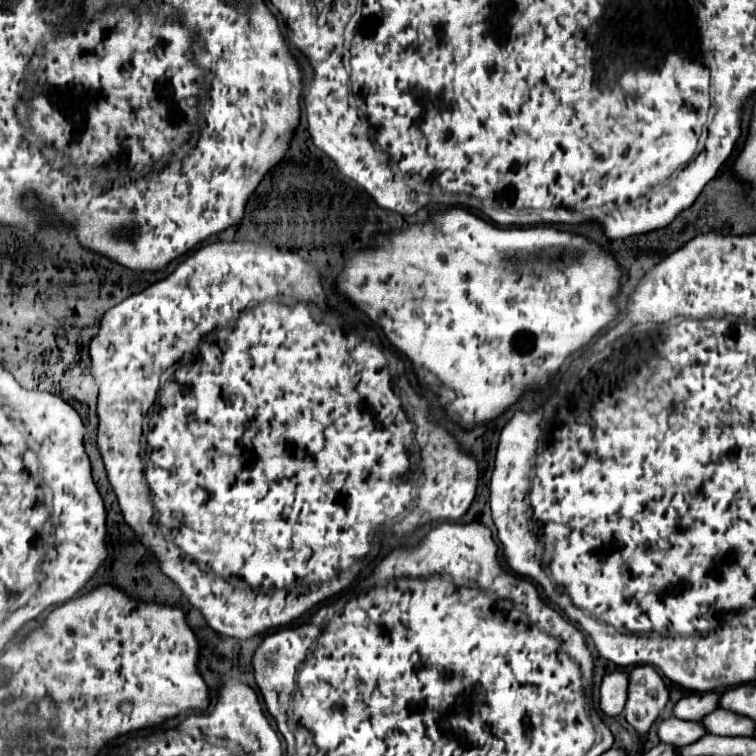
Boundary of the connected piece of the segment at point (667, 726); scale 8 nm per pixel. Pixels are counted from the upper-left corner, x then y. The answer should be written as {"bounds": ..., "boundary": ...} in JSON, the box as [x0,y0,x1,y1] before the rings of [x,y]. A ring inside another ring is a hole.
{"bounds":[658,717,706,745],"boundary":[[[670,717],[670,719],[664,719],[660,725],[658,725],[658,737],[662,743],[668,743],[668,745],[690,745],[694,741],[698,741],[702,735],[706,735],[706,731],[702,729],[702,725],[698,723],[690,723],[690,721],[682,721],[682,719],[676,719],[676,717]]]}

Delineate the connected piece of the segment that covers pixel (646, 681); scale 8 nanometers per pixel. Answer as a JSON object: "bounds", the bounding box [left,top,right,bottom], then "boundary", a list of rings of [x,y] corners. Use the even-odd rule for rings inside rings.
{"bounds":[624,665,668,733],"boundary":[[[640,665],[628,673],[628,701],[624,707],[624,715],[638,733],[648,733],[650,725],[658,717],[658,711],[666,703],[668,689],[654,667]]]}

